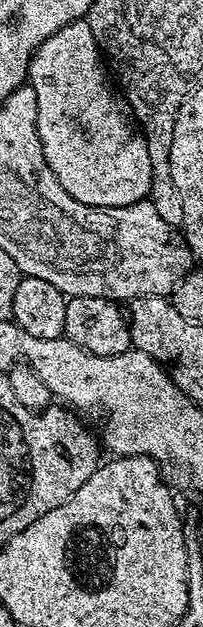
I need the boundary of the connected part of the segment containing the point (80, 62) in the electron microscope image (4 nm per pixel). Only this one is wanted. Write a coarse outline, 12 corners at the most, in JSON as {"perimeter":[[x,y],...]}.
{"perimeter":[[89,22],[30,58],[38,137],[89,207],[149,196],[148,145]]}

